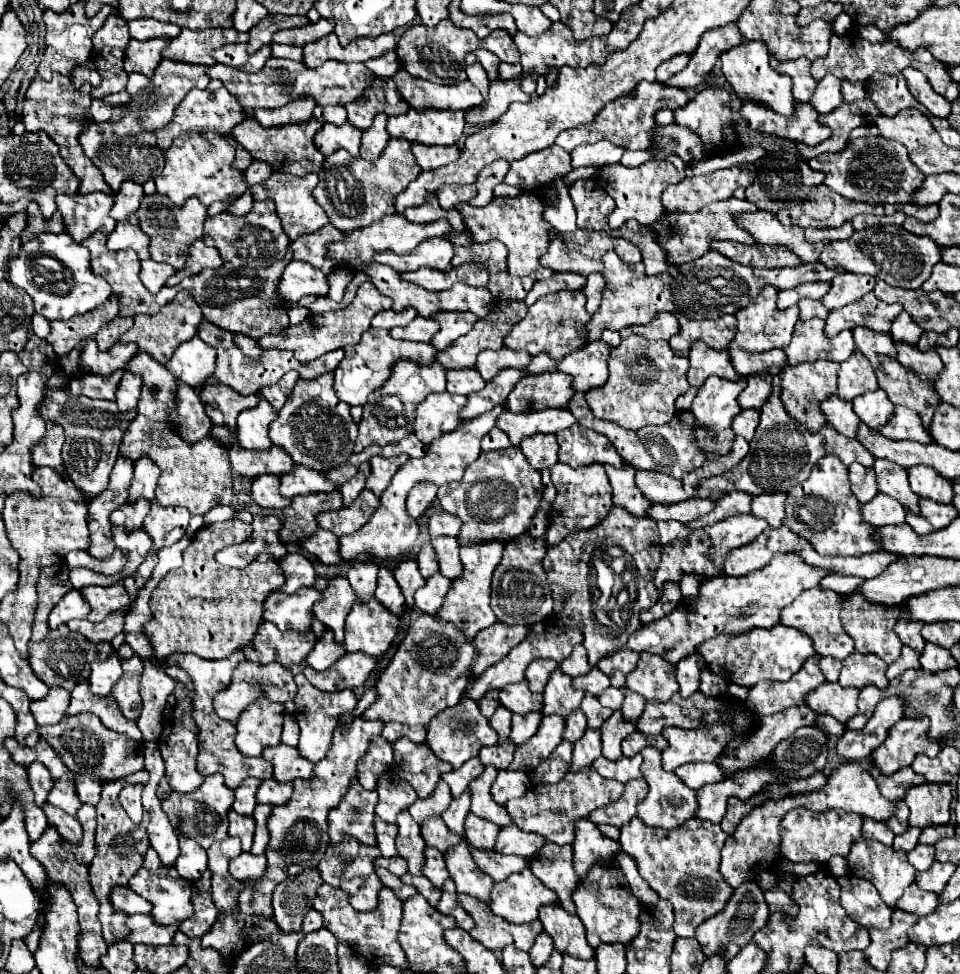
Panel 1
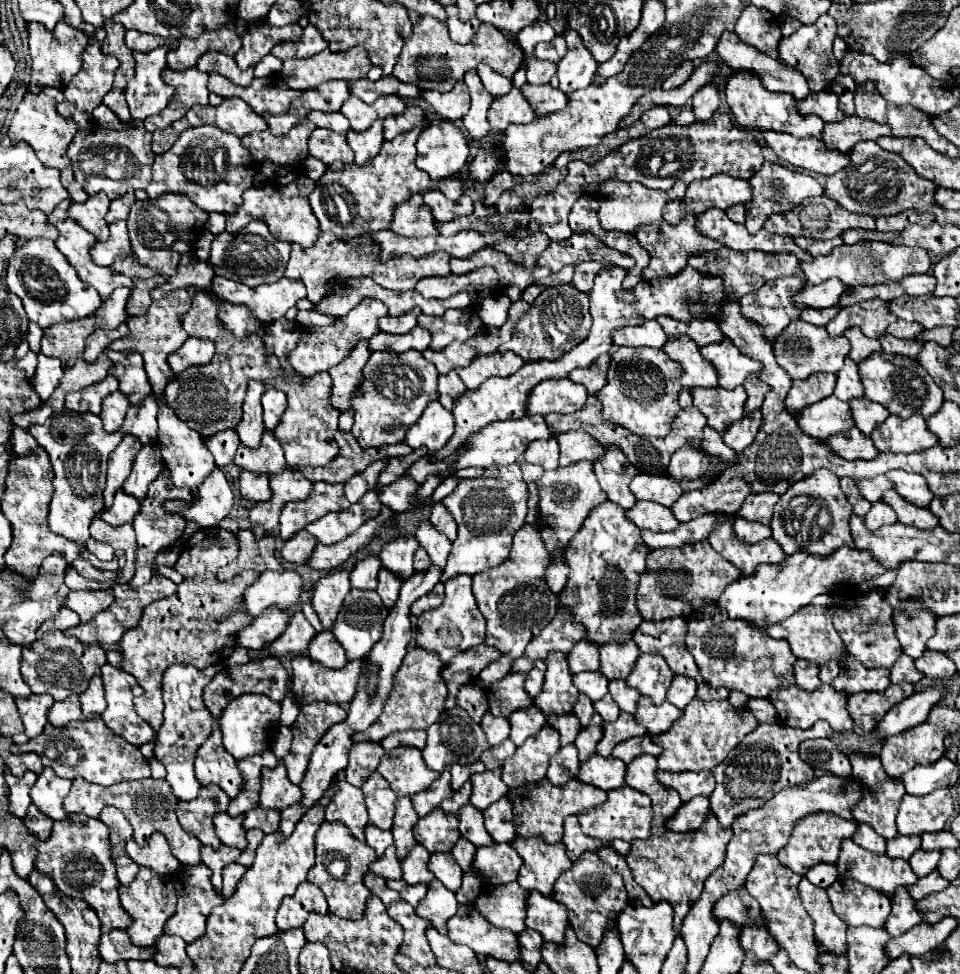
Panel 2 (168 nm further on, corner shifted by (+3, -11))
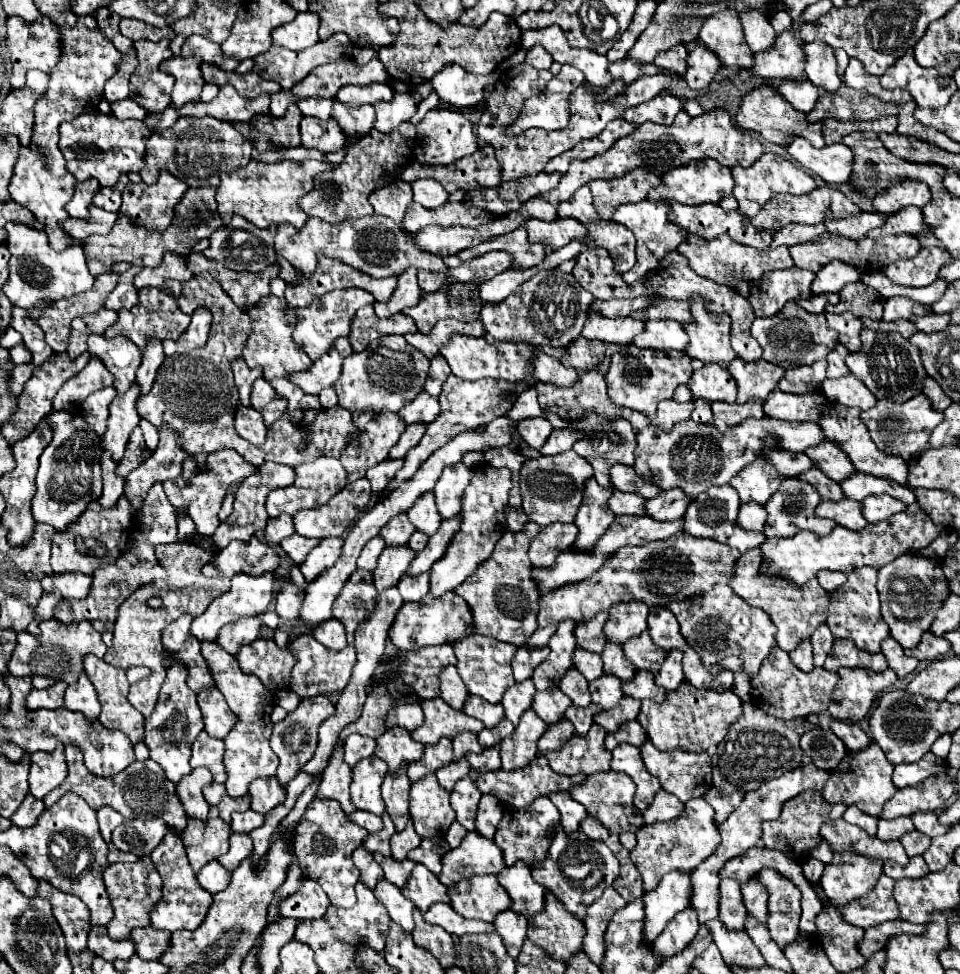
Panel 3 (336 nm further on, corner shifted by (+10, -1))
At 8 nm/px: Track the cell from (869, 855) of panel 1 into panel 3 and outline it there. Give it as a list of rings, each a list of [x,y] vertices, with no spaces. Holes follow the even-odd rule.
[[[843,819],[823,823],[821,835],[831,845],[833,853],[859,853],[863,857],[879,861],[895,861],[899,865],[907,865],[909,861],[899,841],[881,841]]]

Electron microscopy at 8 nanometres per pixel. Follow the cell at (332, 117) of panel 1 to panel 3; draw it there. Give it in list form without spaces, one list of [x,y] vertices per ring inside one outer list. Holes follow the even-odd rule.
[[[309,97],[297,103],[297,107],[301,109],[303,115],[307,117],[319,117],[321,121],[331,119],[331,111],[333,111],[333,99],[319,99],[319,97]]]

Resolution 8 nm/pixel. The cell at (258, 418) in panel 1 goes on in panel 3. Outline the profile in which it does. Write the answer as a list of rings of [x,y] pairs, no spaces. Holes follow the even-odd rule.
[[[235,359],[233,365],[233,375],[235,375],[235,385],[239,389],[239,395],[241,395],[241,405],[247,405],[251,407],[251,401],[249,401],[249,395],[251,395],[251,385],[255,379],[259,379],[263,375],[261,367],[247,367],[247,363],[243,359]]]

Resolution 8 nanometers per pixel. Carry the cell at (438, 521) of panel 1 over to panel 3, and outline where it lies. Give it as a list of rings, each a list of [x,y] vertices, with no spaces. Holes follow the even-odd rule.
[[[455,463],[443,469],[443,475],[439,477],[433,489],[441,519],[457,517],[461,509],[461,495],[469,479],[471,479],[471,469],[467,469],[463,463]]]

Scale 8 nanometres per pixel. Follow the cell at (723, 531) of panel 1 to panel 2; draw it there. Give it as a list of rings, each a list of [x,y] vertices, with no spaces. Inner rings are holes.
[[[736,517],[734,521],[734,533],[738,535],[738,539],[746,541],[746,543],[758,543],[770,537],[770,525],[764,523],[754,523],[742,517]]]

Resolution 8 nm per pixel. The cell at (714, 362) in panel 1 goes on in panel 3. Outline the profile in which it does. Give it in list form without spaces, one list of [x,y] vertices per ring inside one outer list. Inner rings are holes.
[[[675,319],[647,321],[645,333],[637,335],[633,345],[637,347],[663,347],[663,349],[681,349],[687,347],[687,333],[683,325]]]

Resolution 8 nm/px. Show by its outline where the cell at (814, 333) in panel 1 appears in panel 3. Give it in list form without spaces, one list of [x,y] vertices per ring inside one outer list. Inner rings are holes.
[[[787,301],[775,317],[755,319],[751,333],[763,347],[763,359],[781,365],[811,365],[813,361],[825,359],[827,353],[831,353],[831,349],[839,343],[839,335],[833,329],[827,329],[825,313],[807,313],[793,301]]]

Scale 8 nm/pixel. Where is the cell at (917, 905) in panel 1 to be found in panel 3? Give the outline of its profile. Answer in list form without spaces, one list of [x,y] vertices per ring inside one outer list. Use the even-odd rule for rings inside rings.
[[[883,875],[879,877],[875,889],[867,897],[859,901],[851,901],[845,907],[837,907],[837,909],[841,911],[845,921],[861,929],[869,929],[885,921],[899,919],[899,907],[893,899],[893,887],[895,887],[895,881]]]

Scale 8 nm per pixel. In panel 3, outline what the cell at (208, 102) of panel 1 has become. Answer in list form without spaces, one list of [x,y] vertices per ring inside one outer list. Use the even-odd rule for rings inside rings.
[[[231,85],[219,87],[219,95],[209,103],[193,103],[193,109],[197,117],[211,115],[221,121],[229,123],[249,123],[257,115],[269,113],[269,95],[257,97],[257,99],[243,99],[237,95],[237,91]]]

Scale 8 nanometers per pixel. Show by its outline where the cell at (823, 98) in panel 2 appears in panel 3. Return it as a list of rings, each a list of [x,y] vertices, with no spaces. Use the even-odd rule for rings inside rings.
[[[807,79],[805,81],[781,81],[777,89],[797,111],[803,111],[803,113],[809,113],[821,95],[821,89],[815,89],[815,85],[811,85],[811,81]]]

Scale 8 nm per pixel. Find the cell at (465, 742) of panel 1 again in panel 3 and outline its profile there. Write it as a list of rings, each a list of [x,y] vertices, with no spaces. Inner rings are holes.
[[[441,697],[423,701],[421,707],[425,713],[425,721],[421,727],[417,727],[411,733],[411,737],[423,745],[435,745],[435,743],[439,743],[441,737],[453,739],[455,735],[459,735],[463,731],[477,735],[485,729],[485,725],[481,721],[475,721],[475,717],[469,717],[463,711],[451,709],[451,705],[447,705]]]

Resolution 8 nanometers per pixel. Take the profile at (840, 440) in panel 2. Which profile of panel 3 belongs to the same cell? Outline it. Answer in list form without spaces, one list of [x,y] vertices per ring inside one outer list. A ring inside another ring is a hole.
[[[691,419],[681,421],[671,431],[661,431],[655,427],[645,427],[637,431],[637,449],[635,449],[635,469],[645,481],[653,481],[661,489],[675,489],[681,487],[689,497],[697,497],[705,493],[709,487],[727,485],[739,469],[753,463],[755,457],[761,453],[761,445],[769,433],[779,437],[781,449],[791,451],[805,451],[807,447],[815,447],[825,443],[823,431],[817,423],[789,423],[779,419],[749,419],[739,423],[727,433],[719,433],[713,425],[695,423]]]

